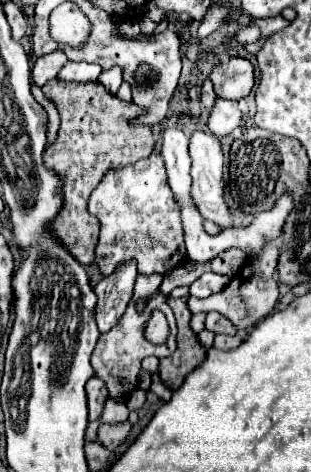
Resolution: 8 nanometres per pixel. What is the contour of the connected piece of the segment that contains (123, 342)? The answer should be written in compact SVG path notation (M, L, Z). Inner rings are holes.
M141 275L137 277L135 281L135 289L133 289L133 299L125 311L125 315L119 319L119 323L105 335L99 337L97 341L97 347L93 351L93 357L91 357L91 365L95 369L95 375L105 381L107 389L109 389L109 395L115 399L115 401L125 401L127 395L131 395L135 389L137 389L137 375L141 371L141 361L143 357L149 357L149 355L155 355L155 357L169 357L173 355L173 351L177 349L177 327L175 327L175 317L173 317L173 311L171 307L165 303L165 295L153 295L151 301L147 303L147 309L143 315L137 315L137 309L135 309L135 299L143 297L149 293L149 287L159 287L161 285L161 275ZM159 309L165 313L167 321L169 321L169 327L171 327L171 335L169 339L163 343L163 345L153 345L145 339L145 325L151 317L151 313Z

